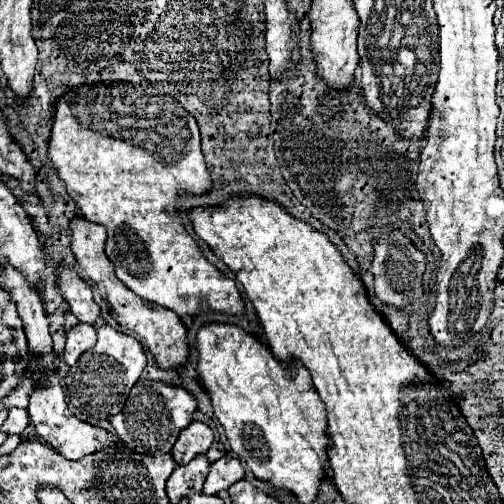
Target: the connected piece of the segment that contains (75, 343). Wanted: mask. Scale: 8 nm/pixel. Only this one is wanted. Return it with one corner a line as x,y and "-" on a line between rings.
76,324
66,334
66,348
64,348
64,362
68,366
76,364
76,360
96,344
96,330
90,324

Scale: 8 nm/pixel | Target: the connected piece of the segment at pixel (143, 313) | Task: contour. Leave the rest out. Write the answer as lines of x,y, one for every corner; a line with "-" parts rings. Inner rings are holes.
74,218
70,222
72,228
72,252
78,260
78,264
86,270
86,274
94,280
98,286
98,292
102,300
108,302
110,312
114,320
132,332
136,332
140,338
144,338
148,350
154,356
154,362
168,370
168,368
178,368
188,364
190,348
188,348
188,336
186,336
186,326
180,322
180,318
172,310
164,310
162,306
152,308
152,304
144,302
140,296
136,296
132,290
128,290
114,274
112,262
104,254
104,242
106,242
106,230
100,224
92,224
84,218

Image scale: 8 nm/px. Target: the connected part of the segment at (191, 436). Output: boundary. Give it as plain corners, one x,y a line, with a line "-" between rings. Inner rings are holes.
192,422
180,432
172,448
172,458
176,464
188,464
194,456
206,454
212,444
212,430
204,422

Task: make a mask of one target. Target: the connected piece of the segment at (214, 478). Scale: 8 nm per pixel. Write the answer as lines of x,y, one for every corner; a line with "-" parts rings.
226,454
210,466
210,474
204,482
202,492
204,494
220,494
222,490
228,490
234,482
238,482
242,478
244,478
244,468
242,468
240,460

